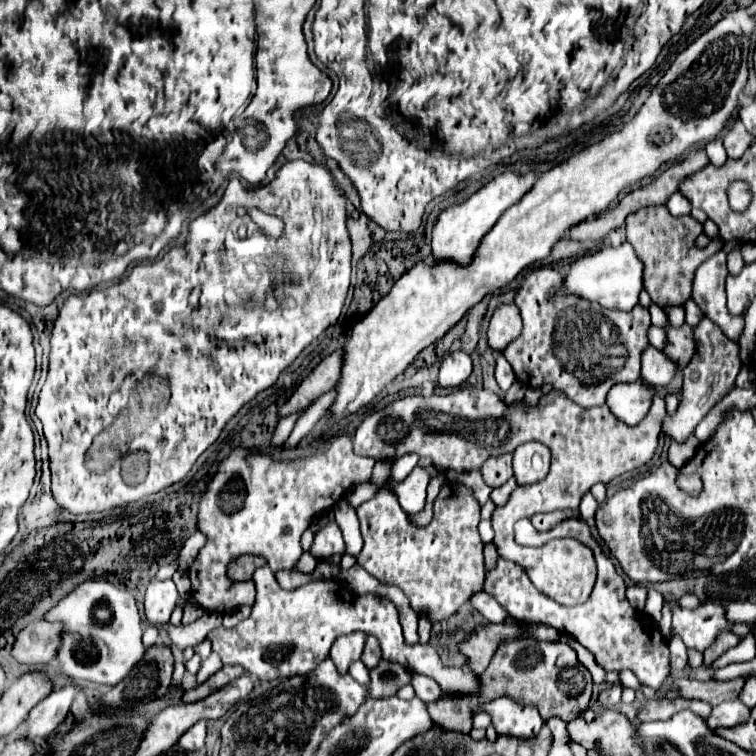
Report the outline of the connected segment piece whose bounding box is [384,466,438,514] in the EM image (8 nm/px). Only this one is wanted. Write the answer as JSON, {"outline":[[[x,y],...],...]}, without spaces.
{"outline":[[[428,466],[428,468],[414,468],[412,474],[404,480],[404,482],[392,482],[388,480],[384,486],[390,486],[400,500],[400,506],[404,512],[408,514],[418,514],[424,510],[424,502],[426,502],[426,486],[430,482],[430,478],[434,478],[438,474],[436,466]]]}

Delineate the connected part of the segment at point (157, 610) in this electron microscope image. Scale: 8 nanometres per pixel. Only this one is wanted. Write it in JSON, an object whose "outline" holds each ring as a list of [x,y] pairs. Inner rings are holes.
{"outline":[[[152,580],[146,590],[144,610],[150,624],[168,624],[172,610],[178,602],[178,590],[172,580]]]}

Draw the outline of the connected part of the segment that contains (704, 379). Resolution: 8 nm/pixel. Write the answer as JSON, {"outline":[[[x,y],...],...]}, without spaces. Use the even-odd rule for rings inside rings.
{"outline":[[[702,318],[700,326],[694,328],[694,336],[698,342],[698,354],[684,368],[684,388],[678,412],[674,416],[666,416],[662,424],[662,432],[666,436],[672,436],[678,444],[686,442],[694,434],[698,422],[712,410],[712,406],[736,386],[734,382],[742,368],[738,342],[730,342],[730,338],[726,338],[726,334],[722,334],[722,330],[718,330],[718,326],[710,322],[710,318]]]}

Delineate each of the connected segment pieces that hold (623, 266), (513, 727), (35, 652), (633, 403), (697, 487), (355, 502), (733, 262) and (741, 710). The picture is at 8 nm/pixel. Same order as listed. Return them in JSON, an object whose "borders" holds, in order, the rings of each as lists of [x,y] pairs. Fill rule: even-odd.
{"borders":[[[[624,242],[618,248],[604,248],[590,256],[572,260],[570,274],[564,280],[564,290],[580,294],[586,300],[594,300],[606,308],[618,308],[628,312],[638,304],[638,294],[644,288],[642,270],[642,260],[636,256],[634,248],[628,242]]],[[[506,696],[488,702],[482,710],[492,716],[492,724],[498,734],[534,738],[544,724],[542,716],[538,714],[538,710],[534,710],[534,706],[520,706]]],[[[40,620],[26,626],[14,642],[12,654],[22,664],[46,664],[56,658],[62,642],[62,622]]],[[[642,380],[630,384],[616,384],[608,392],[608,406],[616,418],[626,422],[628,426],[636,426],[642,418],[646,418],[656,388],[646,386]]],[[[697,474],[693,475],[680,475],[677,479],[679,486],[688,494],[695,496],[699,494],[702,489],[702,482]]],[[[370,482],[360,484],[360,486],[356,486],[356,488],[348,494],[348,502],[356,508],[356,506],[360,506],[362,502],[370,500],[378,490],[380,490],[380,488],[378,488],[378,486],[374,486],[374,484],[370,484]]],[[[736,248],[734,252],[728,254],[728,272],[732,276],[740,274],[740,270],[744,268],[744,260],[742,260],[742,254],[740,254],[740,248]]],[[[728,700],[728,702],[714,706],[712,716],[706,722],[710,728],[718,728],[718,726],[742,724],[746,722],[746,718],[750,718],[750,708],[742,706],[740,700]]]]}

